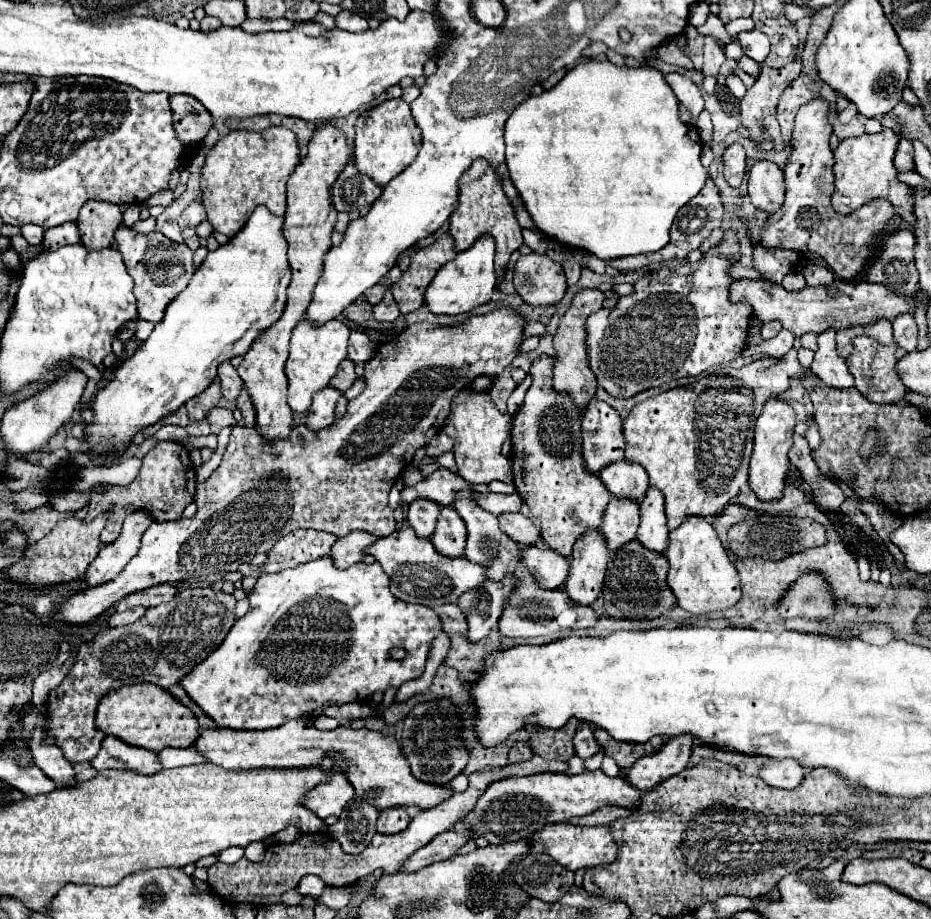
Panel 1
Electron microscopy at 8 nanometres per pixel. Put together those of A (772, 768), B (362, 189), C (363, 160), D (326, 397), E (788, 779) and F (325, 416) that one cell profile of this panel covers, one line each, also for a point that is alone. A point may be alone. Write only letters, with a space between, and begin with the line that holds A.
A E
B
C
D F

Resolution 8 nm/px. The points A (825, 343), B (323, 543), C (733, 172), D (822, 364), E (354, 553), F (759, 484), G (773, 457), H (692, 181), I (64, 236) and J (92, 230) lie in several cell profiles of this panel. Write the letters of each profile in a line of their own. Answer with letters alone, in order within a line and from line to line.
A D
B
C
E
F G
H
I
J

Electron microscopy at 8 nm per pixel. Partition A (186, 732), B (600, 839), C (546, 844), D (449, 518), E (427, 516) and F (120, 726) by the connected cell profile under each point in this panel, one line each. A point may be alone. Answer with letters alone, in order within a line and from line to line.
A F
B C
D
E

